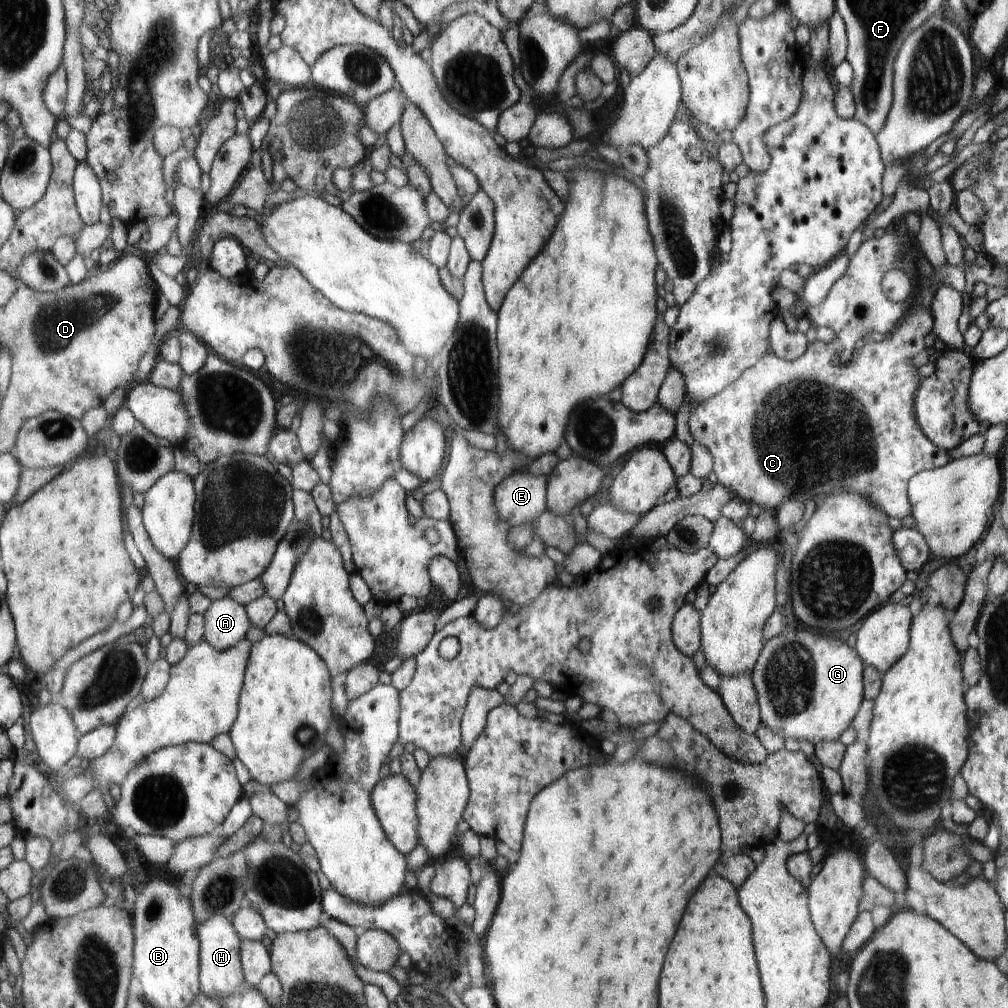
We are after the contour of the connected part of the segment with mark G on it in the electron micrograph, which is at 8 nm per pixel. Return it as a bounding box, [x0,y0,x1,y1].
[751,628,866,745]

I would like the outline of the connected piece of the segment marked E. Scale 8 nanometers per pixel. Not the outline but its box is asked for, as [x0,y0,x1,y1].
[495,472,547,530]

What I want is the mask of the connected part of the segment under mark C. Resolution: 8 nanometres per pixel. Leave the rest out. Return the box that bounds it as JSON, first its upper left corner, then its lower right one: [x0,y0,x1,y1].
[688,302,951,518]

